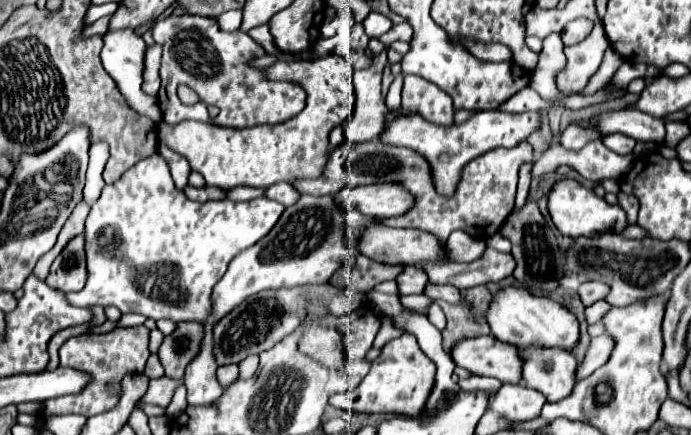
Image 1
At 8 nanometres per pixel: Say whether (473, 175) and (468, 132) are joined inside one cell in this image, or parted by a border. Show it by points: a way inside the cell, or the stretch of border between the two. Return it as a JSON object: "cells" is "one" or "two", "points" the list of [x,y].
{"cells":"two","points":[[438,193],[443,197],[453,198],[457,192],[463,169],[471,161],[491,152],[493,149],[501,147],[510,148]]}

